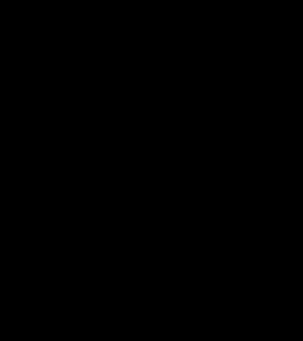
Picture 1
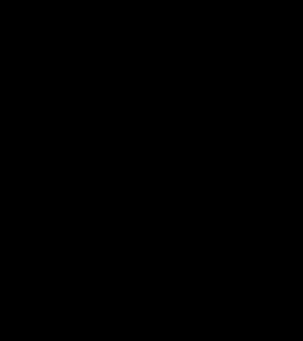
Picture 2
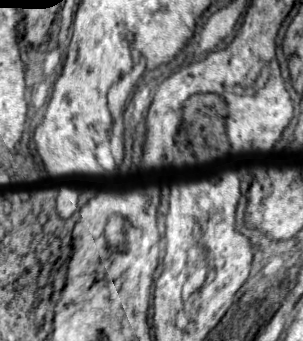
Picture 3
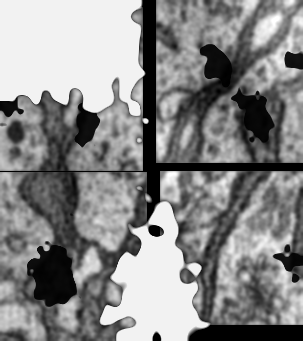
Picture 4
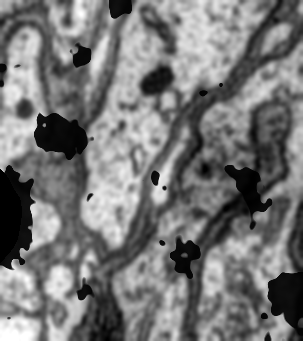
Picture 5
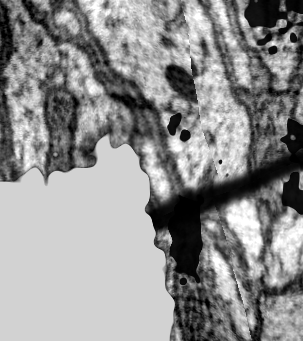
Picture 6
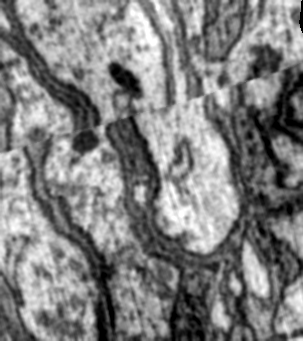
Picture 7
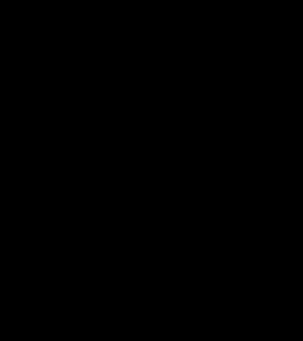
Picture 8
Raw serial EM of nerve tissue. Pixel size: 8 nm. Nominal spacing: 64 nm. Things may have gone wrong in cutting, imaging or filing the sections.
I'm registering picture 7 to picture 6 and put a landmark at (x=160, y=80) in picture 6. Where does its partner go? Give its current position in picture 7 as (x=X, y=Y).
(x=99, y=75)

